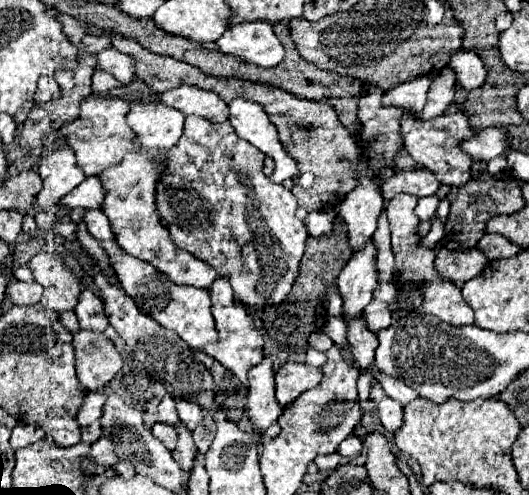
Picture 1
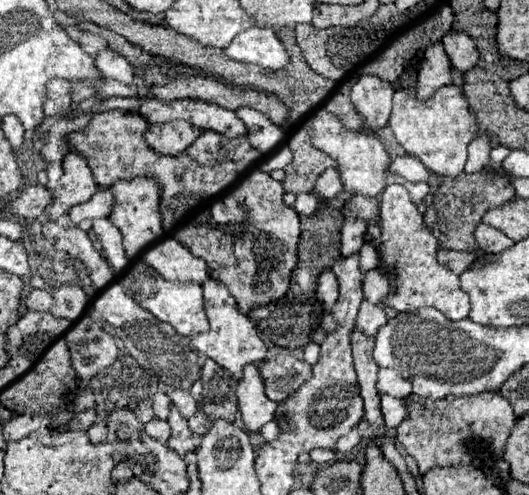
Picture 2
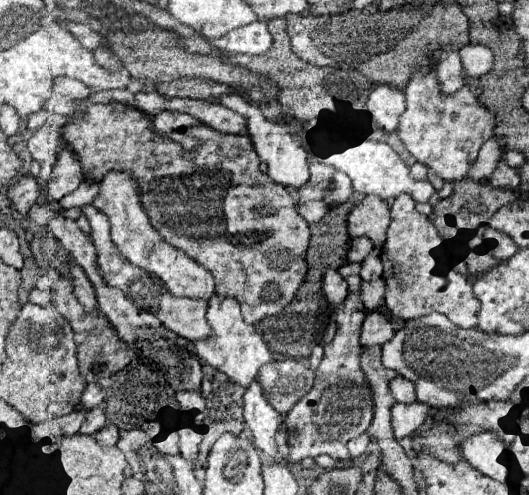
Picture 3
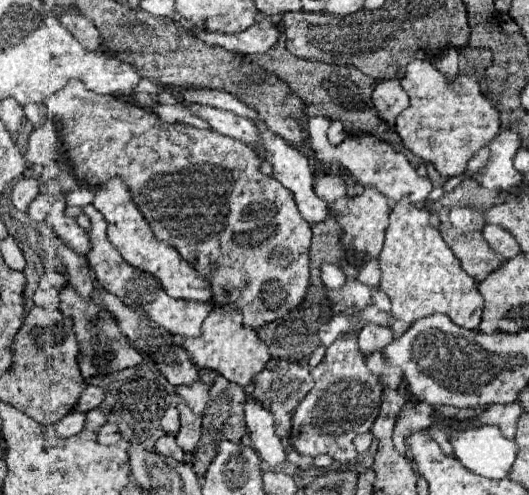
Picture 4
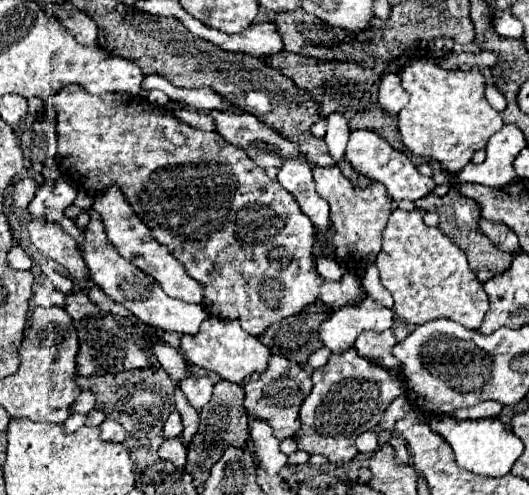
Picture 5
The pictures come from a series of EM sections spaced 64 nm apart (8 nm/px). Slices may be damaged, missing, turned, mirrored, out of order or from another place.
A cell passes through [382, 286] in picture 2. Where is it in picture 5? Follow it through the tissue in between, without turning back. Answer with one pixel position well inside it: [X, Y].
[242, 235]

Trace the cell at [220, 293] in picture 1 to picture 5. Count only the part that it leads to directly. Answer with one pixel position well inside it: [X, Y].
[222, 346]

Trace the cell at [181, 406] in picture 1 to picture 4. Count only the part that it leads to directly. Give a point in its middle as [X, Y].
[195, 396]

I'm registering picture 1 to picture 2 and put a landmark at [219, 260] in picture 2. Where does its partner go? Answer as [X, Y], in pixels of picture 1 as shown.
[228, 270]

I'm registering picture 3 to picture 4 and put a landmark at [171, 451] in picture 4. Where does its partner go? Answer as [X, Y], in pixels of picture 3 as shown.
[171, 451]

